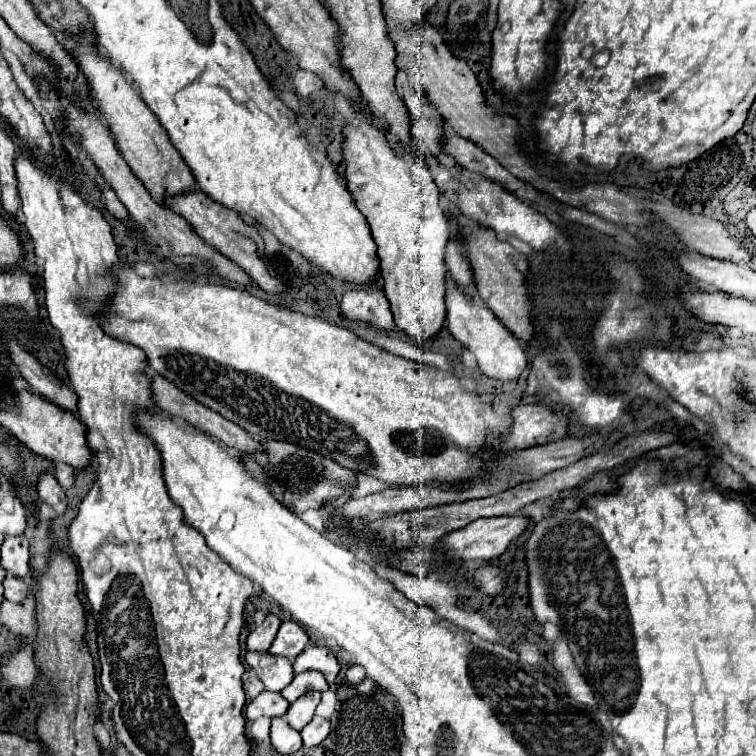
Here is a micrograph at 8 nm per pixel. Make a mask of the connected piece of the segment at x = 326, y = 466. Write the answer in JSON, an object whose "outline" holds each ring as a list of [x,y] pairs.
{"outline":[[[264,441],[262,455],[270,461],[270,477],[278,479],[278,489],[284,493],[284,505],[294,509],[296,513],[304,513],[310,507],[322,507],[326,501],[338,497],[352,497],[354,489],[358,487],[356,473],[340,467],[334,459],[328,459],[316,451],[302,449],[298,445],[286,441]]]}

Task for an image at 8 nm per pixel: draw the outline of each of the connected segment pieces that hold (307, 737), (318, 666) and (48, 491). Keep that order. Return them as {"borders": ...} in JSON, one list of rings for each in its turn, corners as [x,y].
{"borders":[[[[316,715],[300,733],[302,733],[302,739],[304,739],[304,747],[314,747],[328,737],[330,721]]],[[[310,645],[294,659],[294,671],[296,673],[302,673],[306,669],[316,669],[316,671],[322,671],[324,675],[336,677],[340,671],[340,665],[338,665],[336,657],[326,647]]],[[[44,471],[38,475],[38,495],[42,501],[50,503],[58,515],[62,515],[66,511],[66,495],[64,489],[58,485],[58,481],[54,479],[52,473]]]]}

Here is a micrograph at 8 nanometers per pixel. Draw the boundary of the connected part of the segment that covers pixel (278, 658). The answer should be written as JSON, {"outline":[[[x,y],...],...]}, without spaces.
{"outline":[[[248,651],[246,663],[256,671],[268,691],[282,691],[294,679],[292,661],[282,655]]]}

